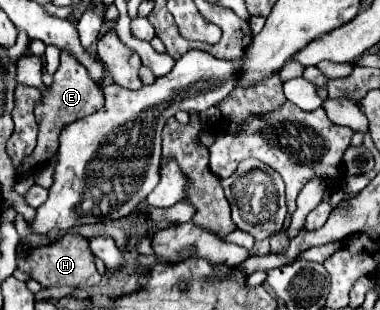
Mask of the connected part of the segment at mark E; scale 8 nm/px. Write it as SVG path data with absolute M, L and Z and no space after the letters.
M62 52L62 56L60 56L60 68L54 74L54 84L42 96L42 100L38 102L38 106L34 110L36 122L40 126L38 146L34 148L34 152L30 156L26 156L22 160L22 164L18 166L16 178L22 178L22 176L26 176L32 170L42 168L56 154L56 150L58 150L58 136L60 136L60 130L64 126L68 126L70 122L76 122L76 120L80 120L84 116L90 116L90 114L98 112L102 106L104 106L104 96L102 96L100 88L90 80L86 68L82 68L82 64L78 64L74 58L70 58L66 52Z

